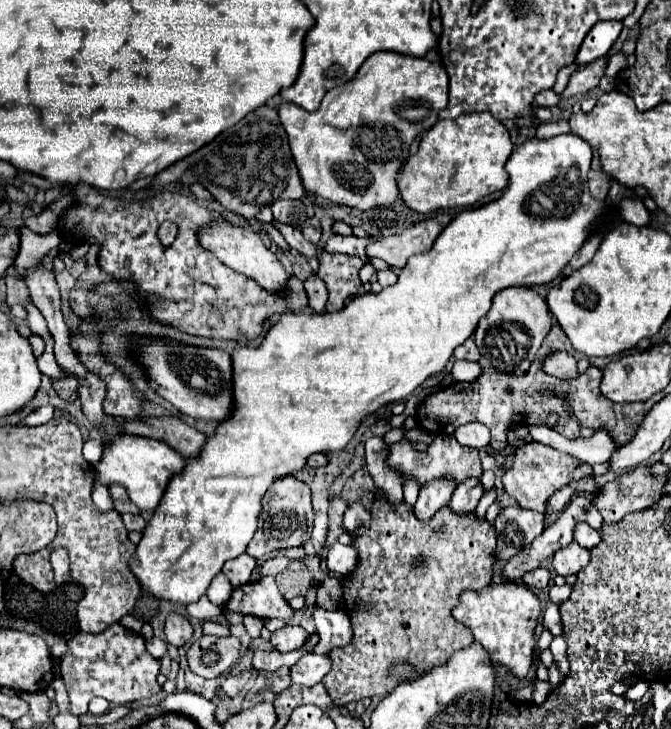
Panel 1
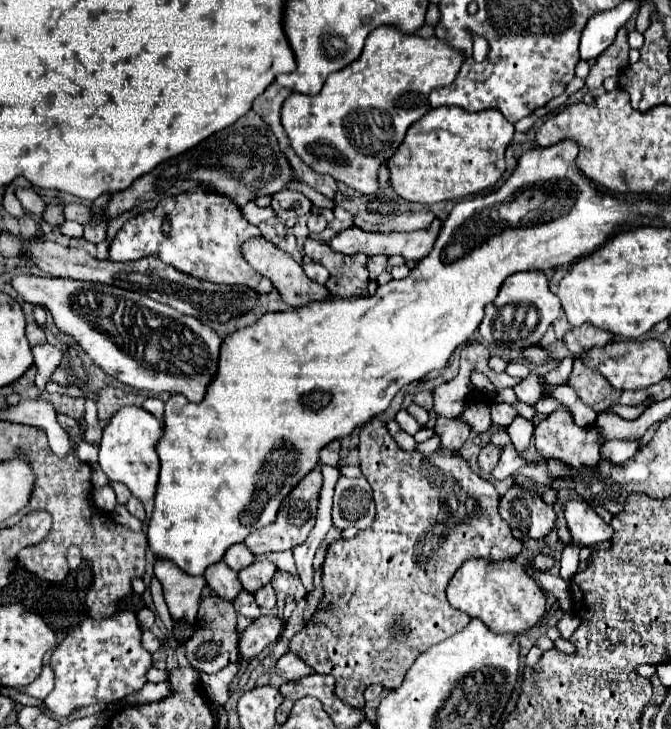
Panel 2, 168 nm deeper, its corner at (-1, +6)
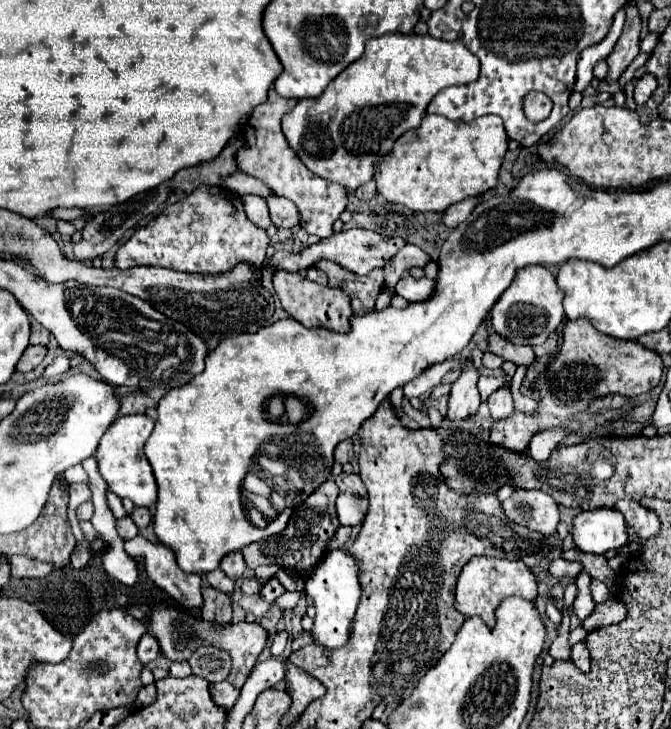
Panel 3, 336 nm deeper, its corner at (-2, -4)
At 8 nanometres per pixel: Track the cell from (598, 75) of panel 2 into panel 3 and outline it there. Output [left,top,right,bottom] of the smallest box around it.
[606,3,640,83]

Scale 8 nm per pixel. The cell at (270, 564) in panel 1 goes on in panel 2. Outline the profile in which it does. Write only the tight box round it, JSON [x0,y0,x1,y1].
[239,559,277,593]

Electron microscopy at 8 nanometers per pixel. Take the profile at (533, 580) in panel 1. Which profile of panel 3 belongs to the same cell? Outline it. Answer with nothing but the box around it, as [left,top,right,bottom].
[548,559,582,579]

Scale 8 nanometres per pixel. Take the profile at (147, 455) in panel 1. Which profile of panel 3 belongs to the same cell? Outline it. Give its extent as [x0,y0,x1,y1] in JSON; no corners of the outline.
[96,415,158,507]

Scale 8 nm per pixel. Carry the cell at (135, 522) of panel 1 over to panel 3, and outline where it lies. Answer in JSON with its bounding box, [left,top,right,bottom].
[130,507,150,529]

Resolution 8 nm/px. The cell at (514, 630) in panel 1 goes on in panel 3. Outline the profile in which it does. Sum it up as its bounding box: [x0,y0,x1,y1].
[456,557,538,627]

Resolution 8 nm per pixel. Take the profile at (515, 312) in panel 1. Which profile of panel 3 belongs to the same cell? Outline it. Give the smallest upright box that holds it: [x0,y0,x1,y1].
[492,267,564,345]

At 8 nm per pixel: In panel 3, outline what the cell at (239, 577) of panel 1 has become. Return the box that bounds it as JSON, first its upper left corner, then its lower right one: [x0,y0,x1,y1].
[220,551,246,579]

